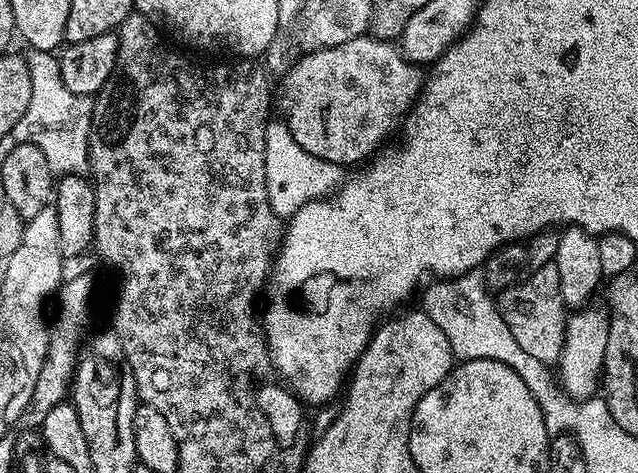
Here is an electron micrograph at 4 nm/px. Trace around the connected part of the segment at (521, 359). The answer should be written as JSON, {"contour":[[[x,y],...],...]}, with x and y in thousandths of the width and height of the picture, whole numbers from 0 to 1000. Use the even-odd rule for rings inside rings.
{"contour":[[[751,571],[716,579],[710,588],[685,592],[674,605],[665,624],[663,660],[674,666],[680,683],[693,693],[693,704],[705,721],[708,748],[716,761],[743,757],[774,759],[776,765],[793,770],[806,782],[829,820],[845,867],[850,869],[851,892],[861,922],[895,920],[900,926],[909,922],[909,905],[897,899],[901,879],[909,873],[909,850],[898,846],[882,820],[879,820],[867,782],[850,767],[837,751],[826,748],[810,723],[806,708],[795,691],[790,670],[771,662],[771,649],[765,645],[770,626],[763,609],[760,584]]]}

